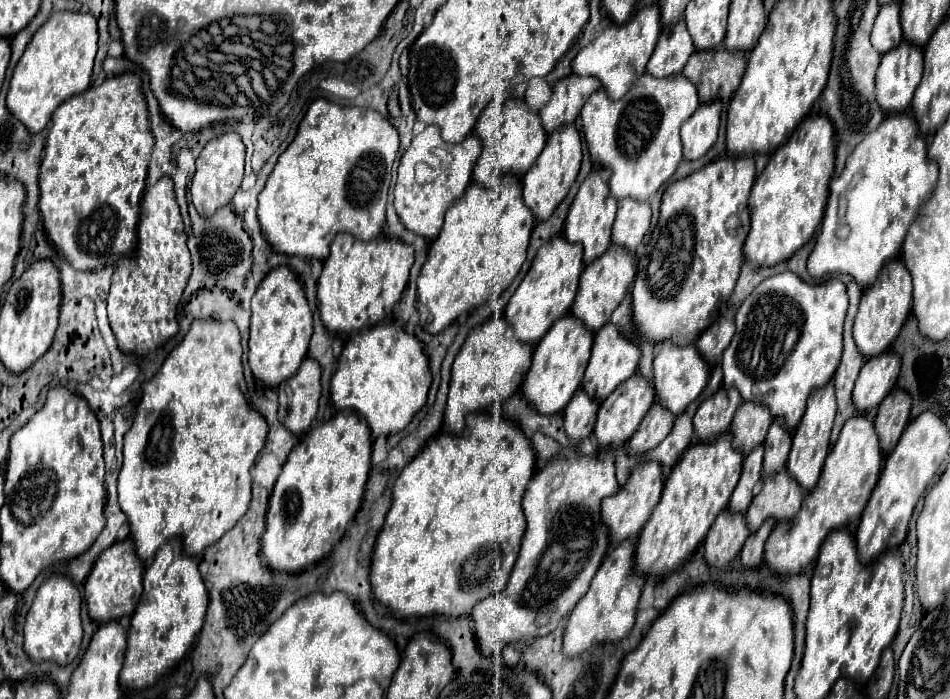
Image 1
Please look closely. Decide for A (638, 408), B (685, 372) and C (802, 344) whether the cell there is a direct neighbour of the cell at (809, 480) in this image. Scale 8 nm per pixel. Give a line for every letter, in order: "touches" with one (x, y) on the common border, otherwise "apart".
A: apart
B: apart
C: touches (806, 403)

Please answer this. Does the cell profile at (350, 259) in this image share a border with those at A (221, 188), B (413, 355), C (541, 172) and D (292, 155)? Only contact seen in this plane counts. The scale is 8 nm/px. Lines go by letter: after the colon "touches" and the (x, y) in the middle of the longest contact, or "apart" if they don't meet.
A: apart
B: touches (369, 326)
C: apart
D: touches (352, 237)

